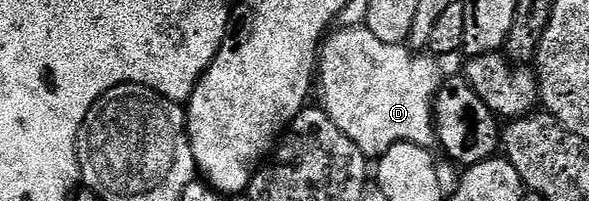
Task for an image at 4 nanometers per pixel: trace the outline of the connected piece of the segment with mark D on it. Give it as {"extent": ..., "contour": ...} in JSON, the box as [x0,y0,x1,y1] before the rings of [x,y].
{"extent":[317,27,445,158],"contour":[[[343,27],[340,30],[340,33],[332,32],[324,40],[317,62],[317,77],[320,82],[323,80],[322,108],[345,136],[359,144],[359,150],[366,153],[368,158],[382,157],[388,149],[398,146],[398,141],[430,146],[430,141],[433,141],[437,133],[433,106],[445,80],[445,74],[439,70],[439,61],[431,55],[411,57],[410,48],[381,43],[381,39],[377,39],[377,35],[373,35],[373,31],[366,27]]]}

